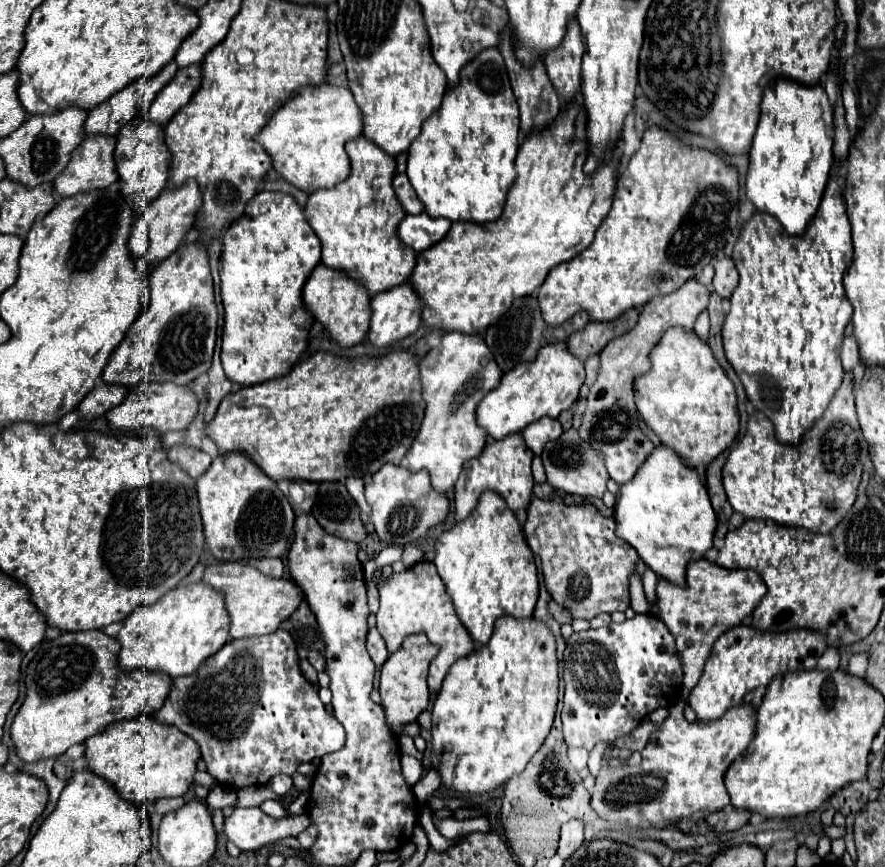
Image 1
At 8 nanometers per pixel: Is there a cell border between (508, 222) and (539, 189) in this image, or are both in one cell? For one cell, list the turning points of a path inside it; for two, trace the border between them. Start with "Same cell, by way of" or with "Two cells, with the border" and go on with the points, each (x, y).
Same cell, by way of (522, 228)

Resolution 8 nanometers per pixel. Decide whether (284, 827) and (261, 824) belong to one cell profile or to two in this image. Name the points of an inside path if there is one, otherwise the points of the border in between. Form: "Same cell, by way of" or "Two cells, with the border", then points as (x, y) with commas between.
Same cell, by way of (272, 833)

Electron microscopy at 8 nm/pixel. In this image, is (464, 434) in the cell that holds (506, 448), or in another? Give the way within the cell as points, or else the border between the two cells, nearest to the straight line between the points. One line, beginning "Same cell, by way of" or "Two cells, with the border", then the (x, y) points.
Two cells, with the border (454, 488), (463, 465), (471, 459), (478, 457), (481, 451), (488, 445), (489, 440)

